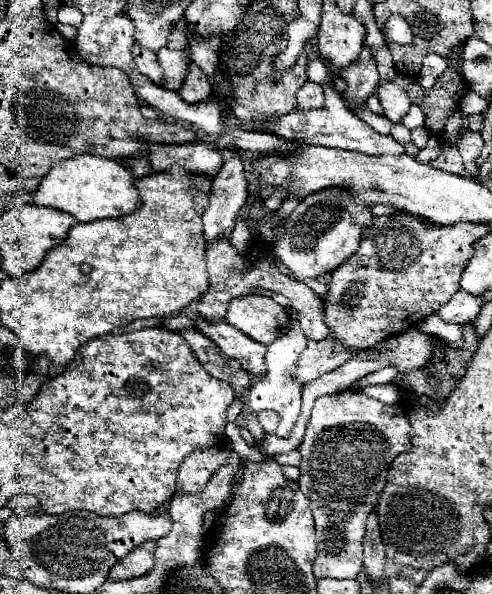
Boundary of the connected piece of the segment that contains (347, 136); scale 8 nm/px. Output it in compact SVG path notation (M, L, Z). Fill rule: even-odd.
M322 84L322 90L324 90L324 100L326 100L324 108L310 110L310 112L294 110L292 114L284 114L280 118L268 118L262 122L260 130L276 134L276 136L286 138L286 140L296 140L296 142L312 144L312 146L354 150L354 152L362 152L362 154L370 154L370 156L386 156L386 154L400 156L400 154L404 154L404 146L398 144L392 136L384 136L384 134L374 132L366 122L362 122L356 114L352 114L344 106L342 96L334 90L332 84Z

